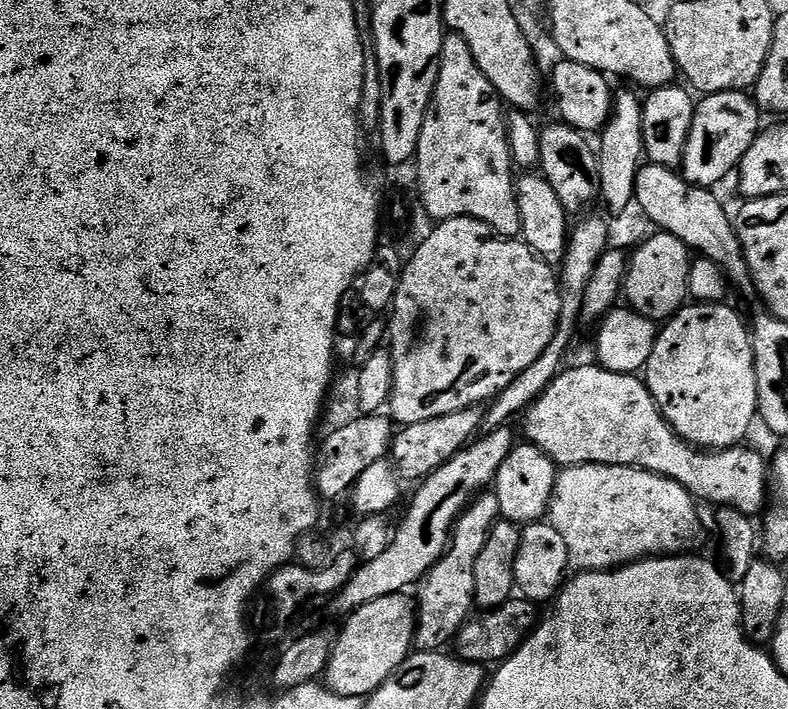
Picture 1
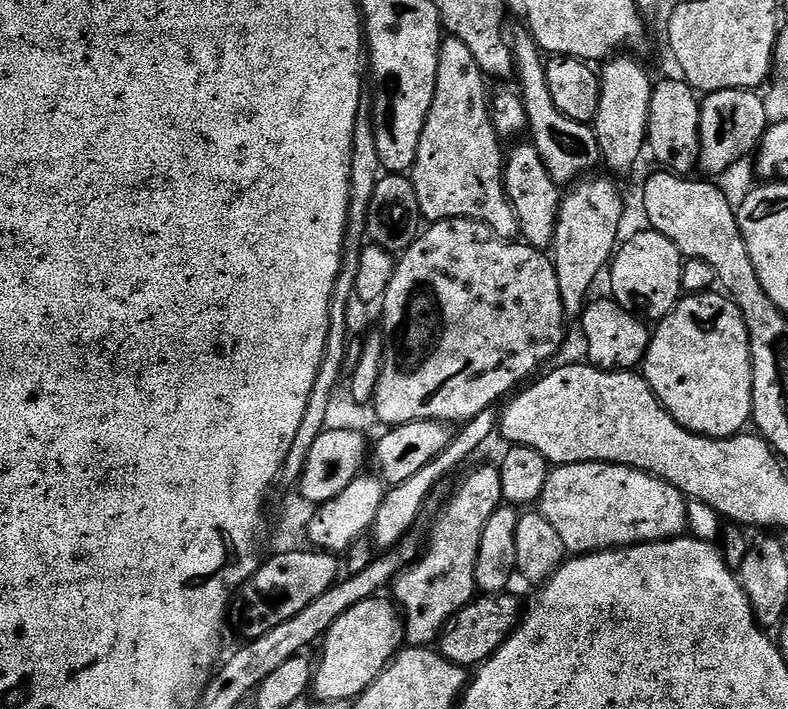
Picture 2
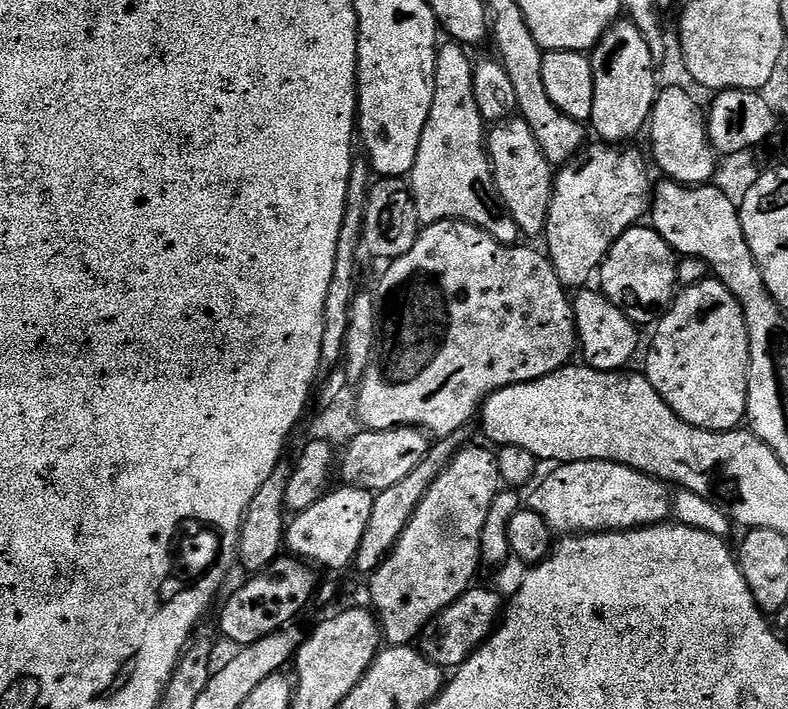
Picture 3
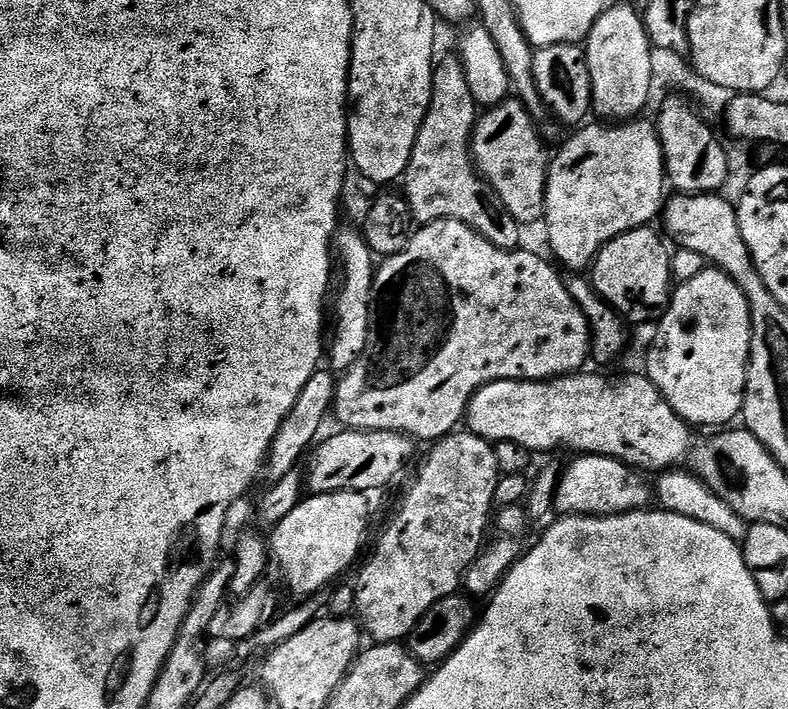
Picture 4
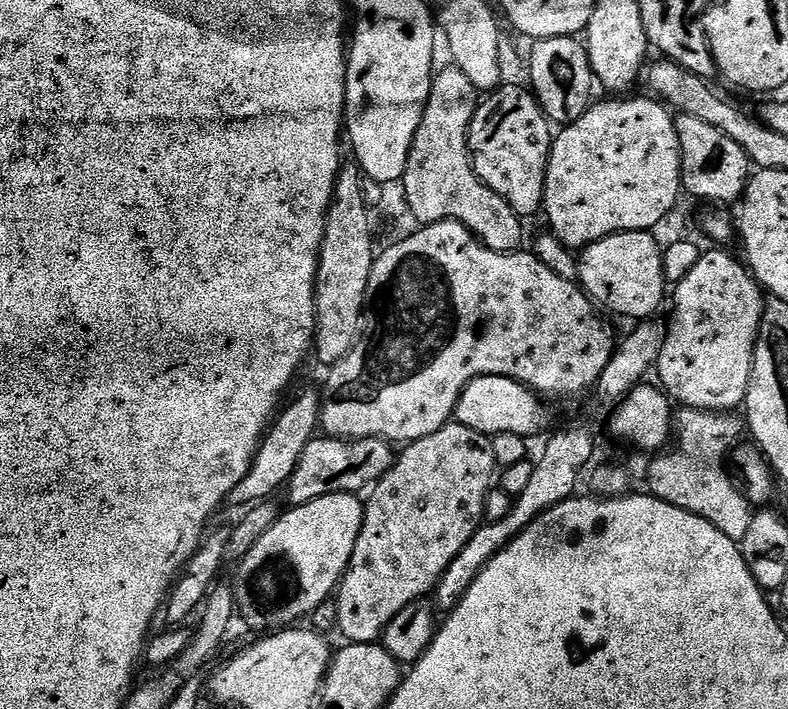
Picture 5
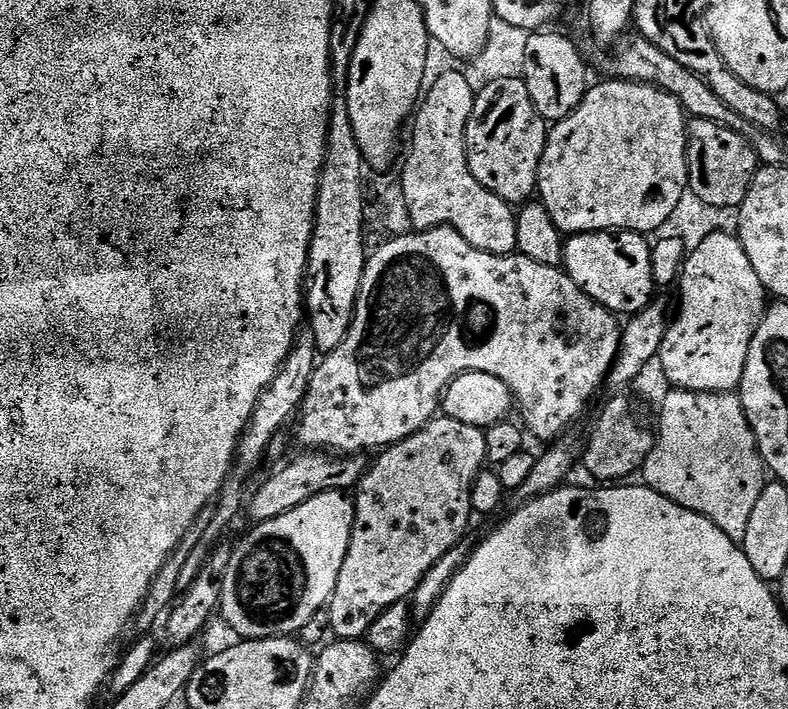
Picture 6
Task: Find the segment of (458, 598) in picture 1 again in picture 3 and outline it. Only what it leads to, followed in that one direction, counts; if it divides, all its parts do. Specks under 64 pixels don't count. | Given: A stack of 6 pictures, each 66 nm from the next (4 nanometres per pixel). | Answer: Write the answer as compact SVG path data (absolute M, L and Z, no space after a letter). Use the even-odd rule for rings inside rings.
M465 447L433 480L425 496L418 502L408 525L401 536L367 581L368 592L372 595L371 607L380 622L382 636L389 645L408 646L419 641L420 632L446 606L458 602L462 594L473 587L476 571L482 568L480 559L480 543L482 542L482 525L486 523L486 514L494 498L502 490L502 481L496 452L491 447Z

